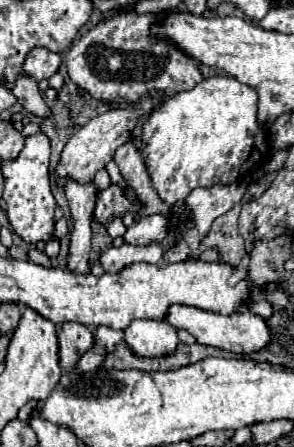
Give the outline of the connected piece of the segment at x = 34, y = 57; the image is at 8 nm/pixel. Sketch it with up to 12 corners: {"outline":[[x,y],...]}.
{"outline":[[38,47],[24,61],[34,81],[52,77],[62,59]]}

